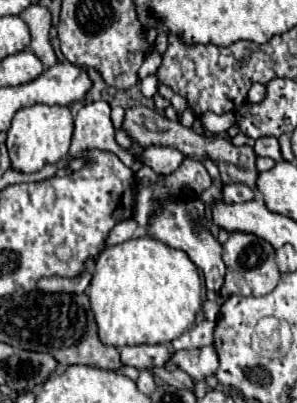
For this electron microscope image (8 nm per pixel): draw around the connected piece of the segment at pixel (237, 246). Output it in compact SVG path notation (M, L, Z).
M231 233L223 245L223 261L227 265L225 287L221 289L223 295L267 295L279 283L281 273L275 263L275 249L255 235Z

